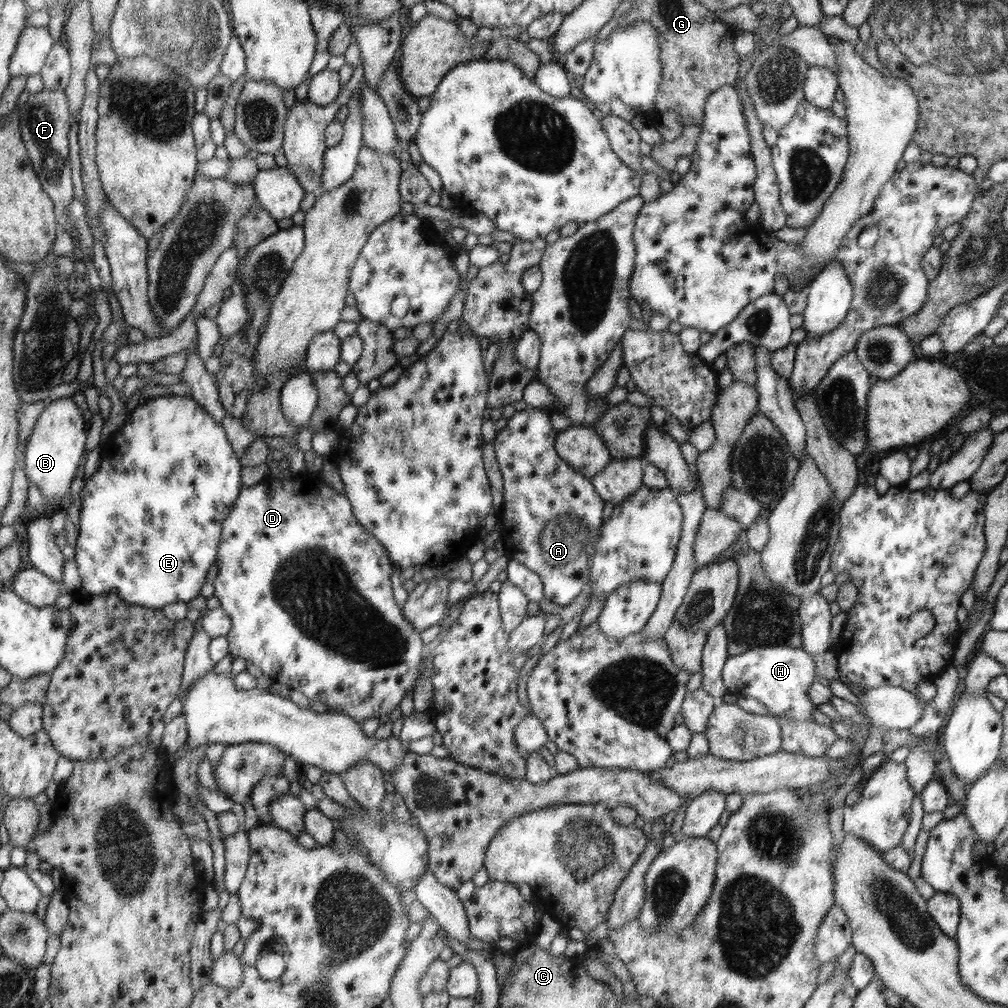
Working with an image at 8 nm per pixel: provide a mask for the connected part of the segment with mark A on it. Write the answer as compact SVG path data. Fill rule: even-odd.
M529 407L516 411L498 431L493 442L496 459L504 478L504 502L499 511L502 527L500 541L504 545L505 557L518 561L528 570L540 575L544 587L544 599L563 607L571 604L589 582L589 564L596 552L596 540L607 517L609 505L596 494L590 479L576 472L555 449L559 433L550 420L550 412Z

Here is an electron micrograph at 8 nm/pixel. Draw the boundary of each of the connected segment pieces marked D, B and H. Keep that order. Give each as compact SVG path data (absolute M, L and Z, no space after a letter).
M277 478L264 479L261 484L252 487L243 487L239 493L239 499L231 508L223 524L222 539L219 548L218 573L212 584L214 584L214 595L220 601L220 607L224 613L231 618L231 629L225 636L229 642L229 654L233 658L244 658L247 664L255 664L268 674L273 682L286 684L289 690L299 690L314 702L322 702L328 706L328 710L346 713L354 720L362 722L366 718L379 718L390 714L395 708L399 708L400 701L404 698L410 688L414 688L416 672L422 658L422 646L419 629L414 630L414 625L402 616L392 596L392 574L391 558L387 548L374 536L364 529L356 521L354 506L345 496L329 488L322 480L315 479L314 482L304 482L298 485L288 485Z
M59 398L44 407L27 440L24 451L25 474L29 482L34 483L34 486L42 492L48 507L53 511L59 508L60 502L66 497L74 474L82 462L86 432L88 426L78 406L71 398Z
M782 644L761 646L742 654L729 656L723 666L721 677L728 693L738 697L751 696L755 698L766 706L769 714L773 714L773 716L785 716L785 718L793 718L794 720L813 719L813 712L817 708L817 704L814 704L810 698L809 690L815 679L818 679L815 671L815 657L810 656L801 646L798 648Z

